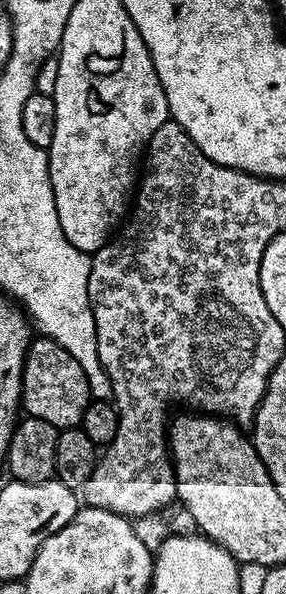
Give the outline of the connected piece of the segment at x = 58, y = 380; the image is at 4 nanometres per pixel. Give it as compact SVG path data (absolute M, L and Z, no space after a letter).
M35 337L26 350L26 363L22 373L21 409L29 417L48 420L48 424L63 431L81 427L82 417L91 401L84 368L80 368L74 357L64 348L60 348L60 344L56 344L50 338Z

